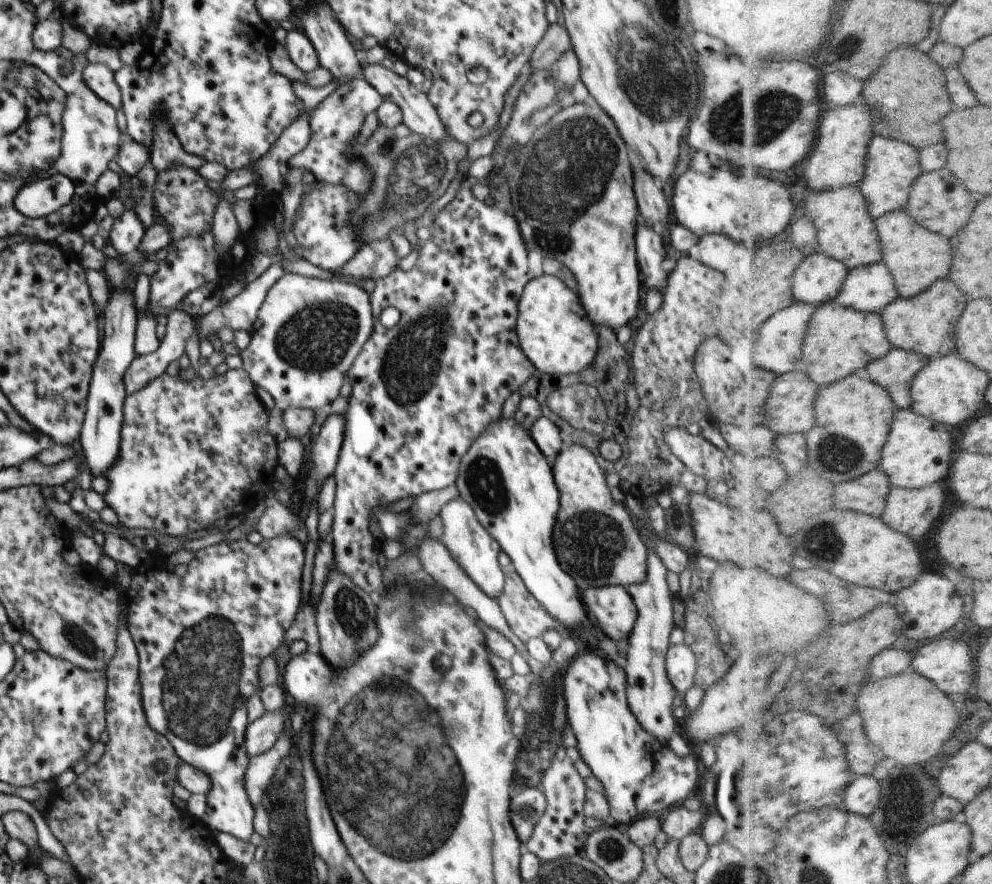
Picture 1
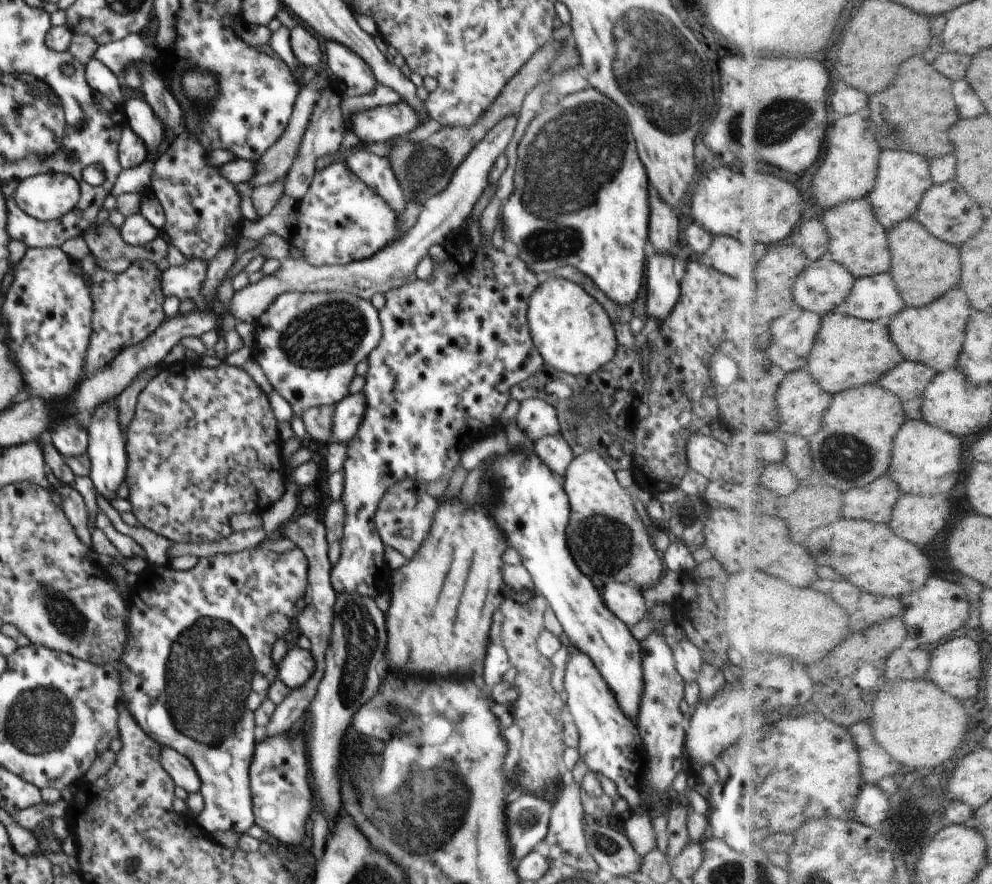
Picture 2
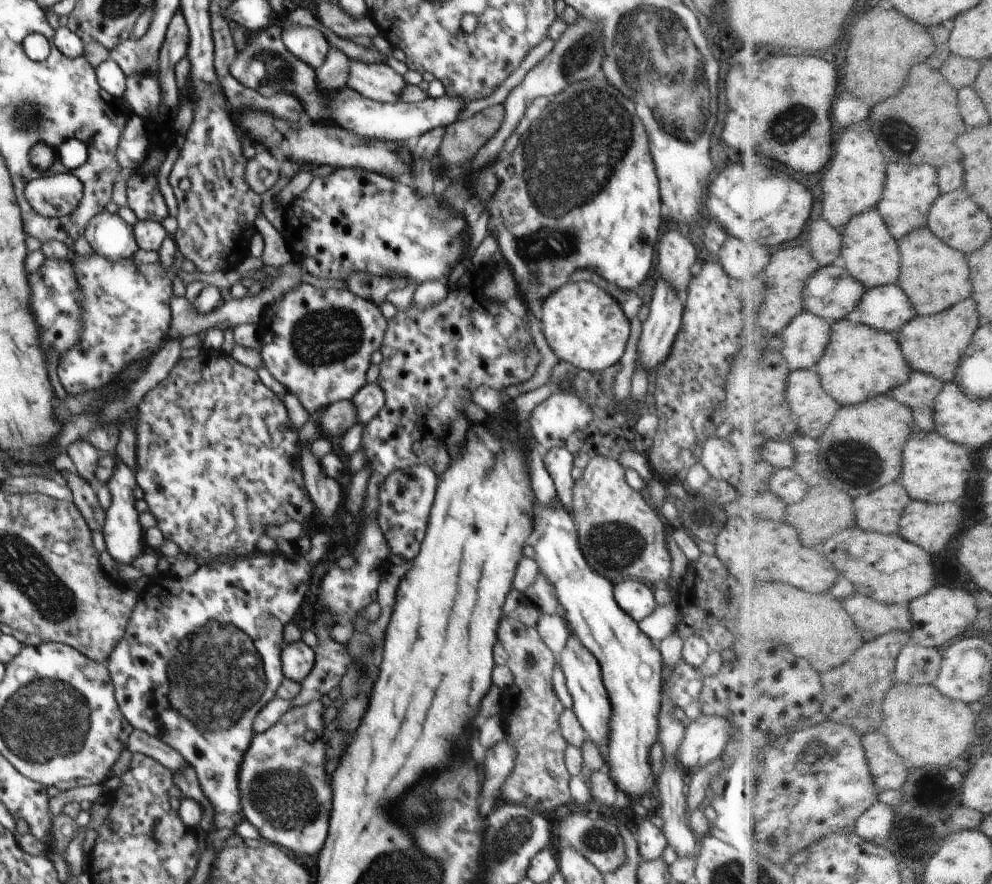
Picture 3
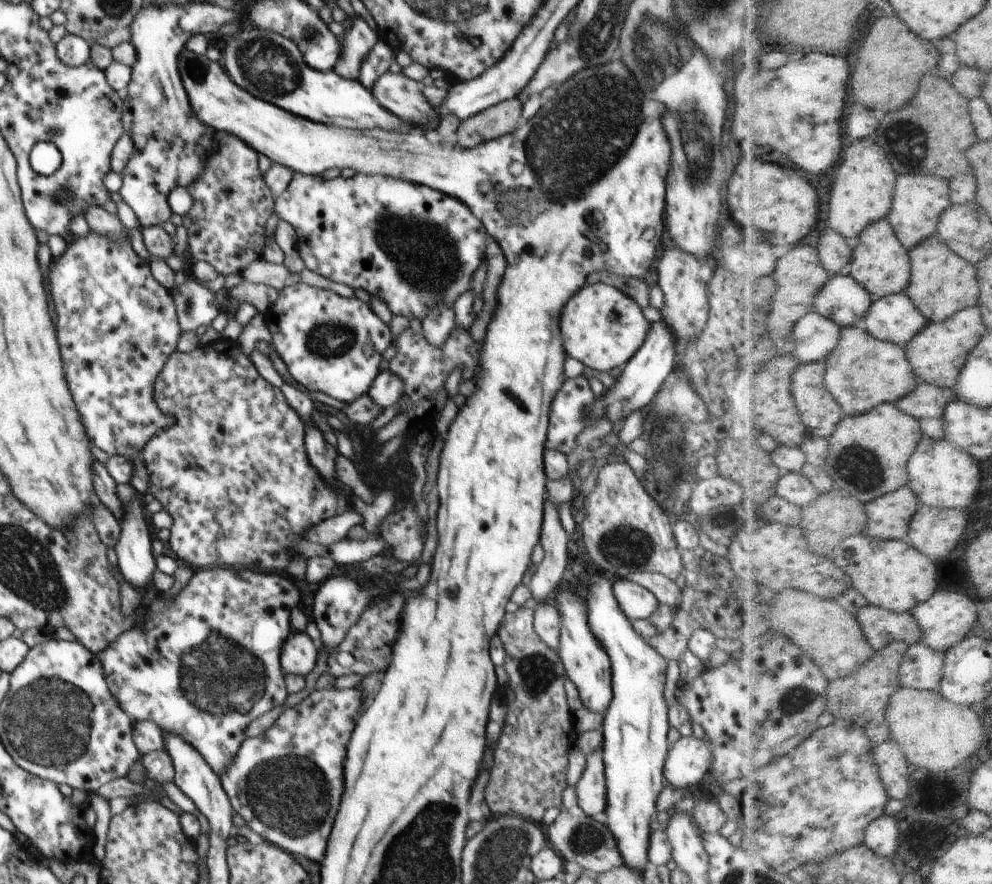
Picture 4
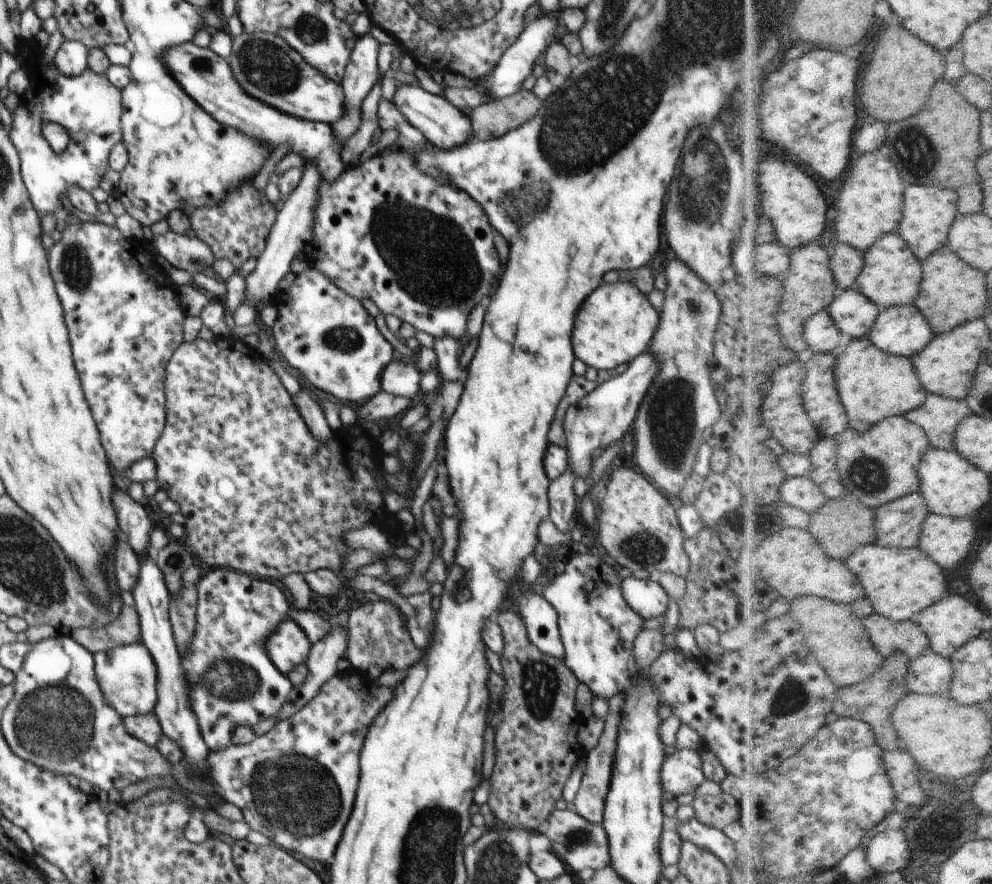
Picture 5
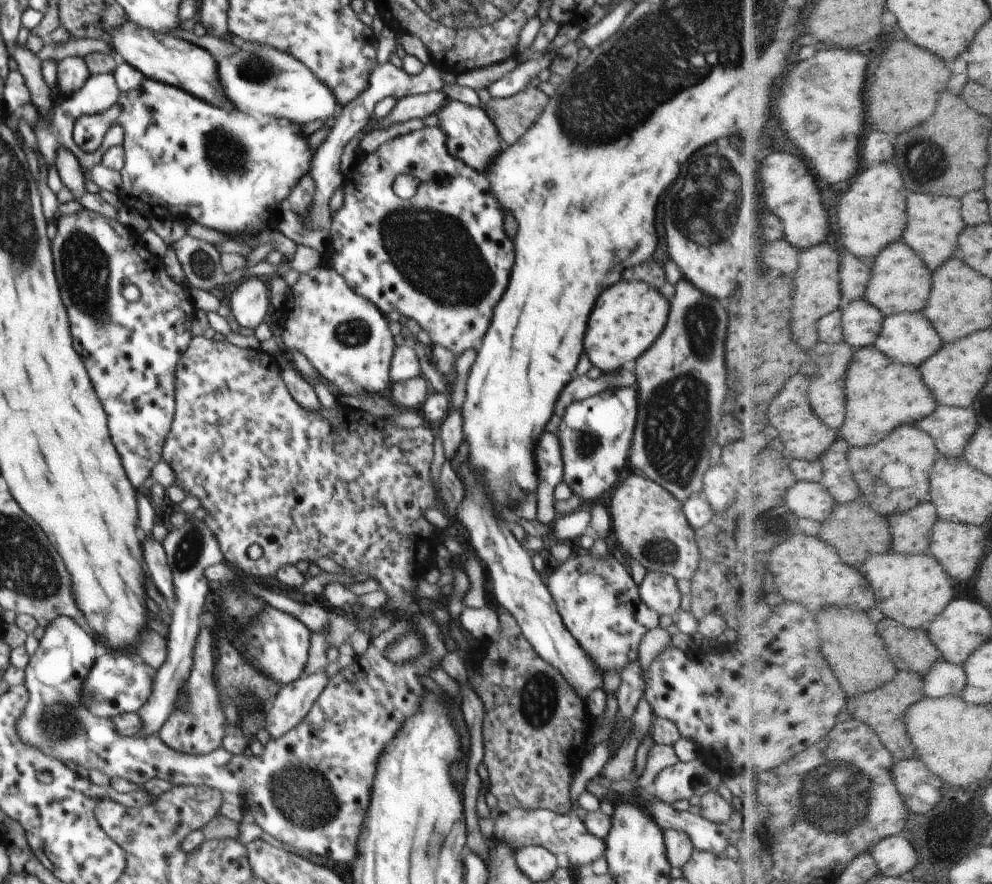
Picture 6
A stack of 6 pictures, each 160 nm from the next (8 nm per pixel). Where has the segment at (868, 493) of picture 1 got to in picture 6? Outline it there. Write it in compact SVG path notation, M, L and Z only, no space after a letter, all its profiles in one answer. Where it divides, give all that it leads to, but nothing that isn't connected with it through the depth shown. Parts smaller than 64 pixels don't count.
M926 502L910 512L888 516L894 536L894 551L897 554L929 554L932 547L932 532L939 522L939 510L935 503Z

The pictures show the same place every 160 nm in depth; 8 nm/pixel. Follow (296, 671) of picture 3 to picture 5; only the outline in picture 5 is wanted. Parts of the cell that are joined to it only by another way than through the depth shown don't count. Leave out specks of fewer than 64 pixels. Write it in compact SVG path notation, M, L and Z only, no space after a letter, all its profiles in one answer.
M292 619L283 620L265 642L272 664L286 676L295 666L307 662L311 646L307 634Z

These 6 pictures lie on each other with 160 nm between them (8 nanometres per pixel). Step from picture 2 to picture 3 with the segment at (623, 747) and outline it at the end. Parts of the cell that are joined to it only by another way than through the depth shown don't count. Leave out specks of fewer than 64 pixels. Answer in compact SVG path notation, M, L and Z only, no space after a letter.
M571 635L568 638L564 650L560 652L557 658L560 663L566 687L573 701L572 710L578 718L578 722L592 740L592 746L600 752L603 758L608 758L608 742L610 742L610 721L612 718L612 704L608 697L607 691L602 682L602 672L597 659L590 653L586 646L580 644L576 636Z

